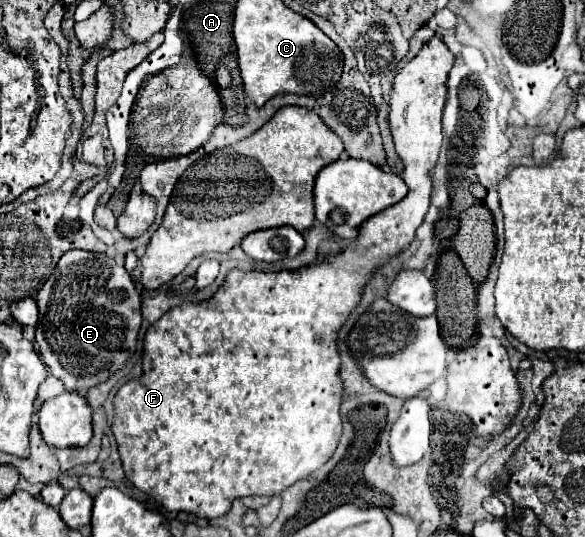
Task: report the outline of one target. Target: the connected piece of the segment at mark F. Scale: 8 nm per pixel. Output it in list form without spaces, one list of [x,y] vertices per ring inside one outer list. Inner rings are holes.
[[[432,36],[422,50],[412,58],[402,70],[392,80],[392,92],[390,92],[390,112],[388,112],[388,124],[392,130],[392,138],[396,144],[396,154],[400,156],[404,170],[402,170],[402,180],[408,184],[410,192],[406,198],[402,198],[398,204],[386,208],[382,214],[376,214],[368,218],[362,228],[360,236],[342,252],[340,256],[318,264],[310,266],[304,270],[296,272],[278,272],[278,274],[264,274],[264,272],[242,272],[242,270],[232,270],[224,284],[218,288],[214,298],[206,302],[182,302],[174,306],[170,312],[166,312],[158,322],[154,322],[144,336],[144,374],[138,380],[126,382],[114,396],[114,426],[112,432],[116,436],[118,448],[120,448],[120,458],[124,464],[126,478],[142,492],[152,496],[154,502],[162,504],[170,512],[192,512],[200,518],[218,518],[230,510],[232,500],[242,498],[242,496],[252,496],[252,494],[280,494],[284,488],[292,486],[296,480],[302,480],[310,476],[314,470],[318,470],[322,464],[328,462],[328,458],[334,454],[340,434],[342,434],[342,418],[340,418],[340,402],[342,402],[342,382],[338,380],[338,370],[340,370],[340,356],[338,356],[338,330],[346,316],[356,308],[358,298],[362,294],[362,286],[366,284],[366,278],[374,274],[384,262],[388,262],[392,256],[404,250],[406,244],[414,240],[416,228],[422,224],[424,214],[430,204],[430,192],[432,192],[432,180],[430,174],[438,162],[440,146],[442,146],[442,110],[446,104],[446,82],[448,82],[448,72],[454,66],[454,54],[446,48],[446,44],[438,38]]]

